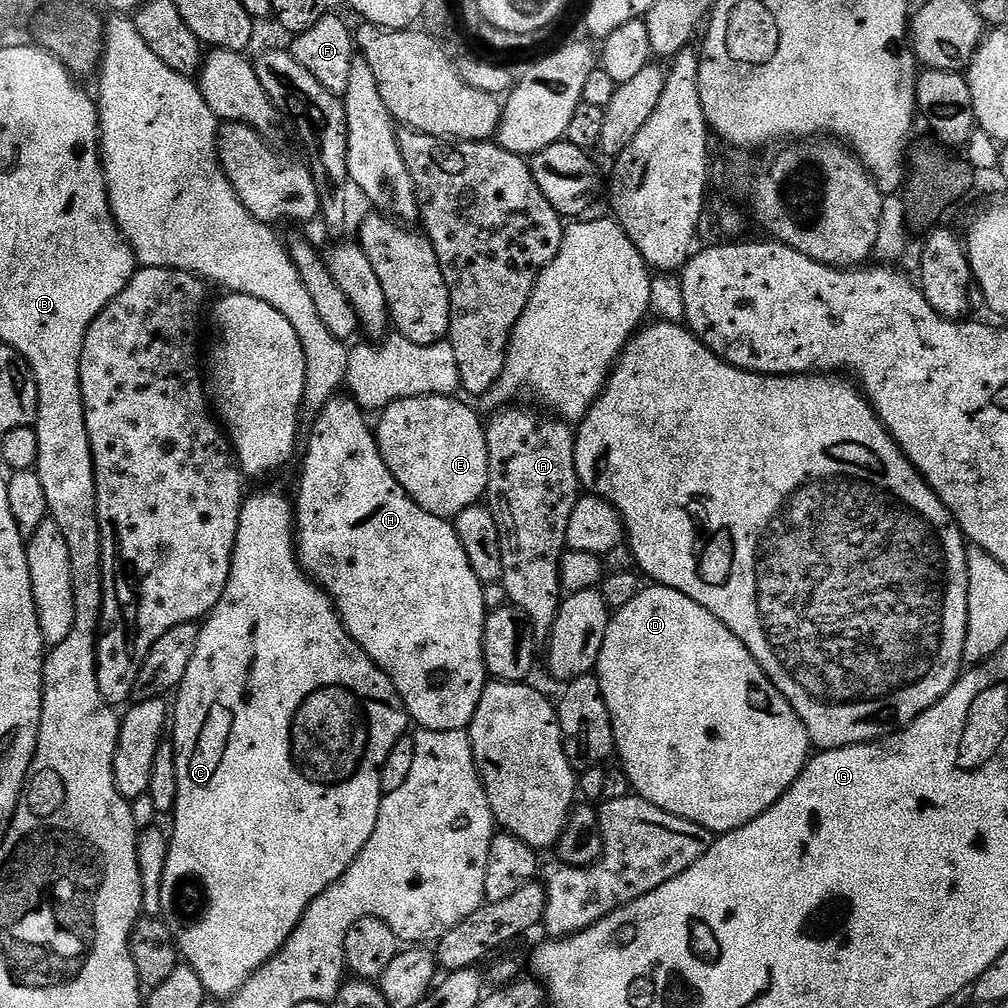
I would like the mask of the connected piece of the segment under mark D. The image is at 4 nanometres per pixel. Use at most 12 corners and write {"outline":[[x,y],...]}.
{"outline":[[710,610],[611,613],[594,675],[631,791],[713,834],[808,725]]}

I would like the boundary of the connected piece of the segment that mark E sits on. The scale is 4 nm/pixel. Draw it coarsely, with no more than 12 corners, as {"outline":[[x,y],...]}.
{"outline":[[460,398],[432,402],[424,468],[394,478],[435,516],[488,491],[486,424]]}

